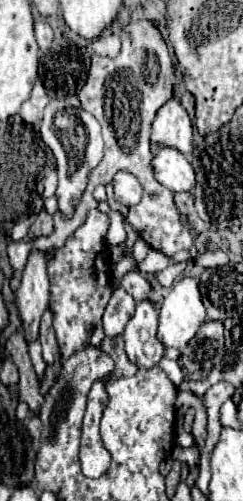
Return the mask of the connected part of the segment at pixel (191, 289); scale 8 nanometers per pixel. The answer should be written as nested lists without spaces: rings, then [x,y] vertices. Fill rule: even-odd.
[[[182,278],[178,280],[166,302],[160,306],[160,326],[158,326],[158,340],[166,348],[184,348],[202,322],[206,320],[206,310],[200,298],[198,280],[196,278]]]

